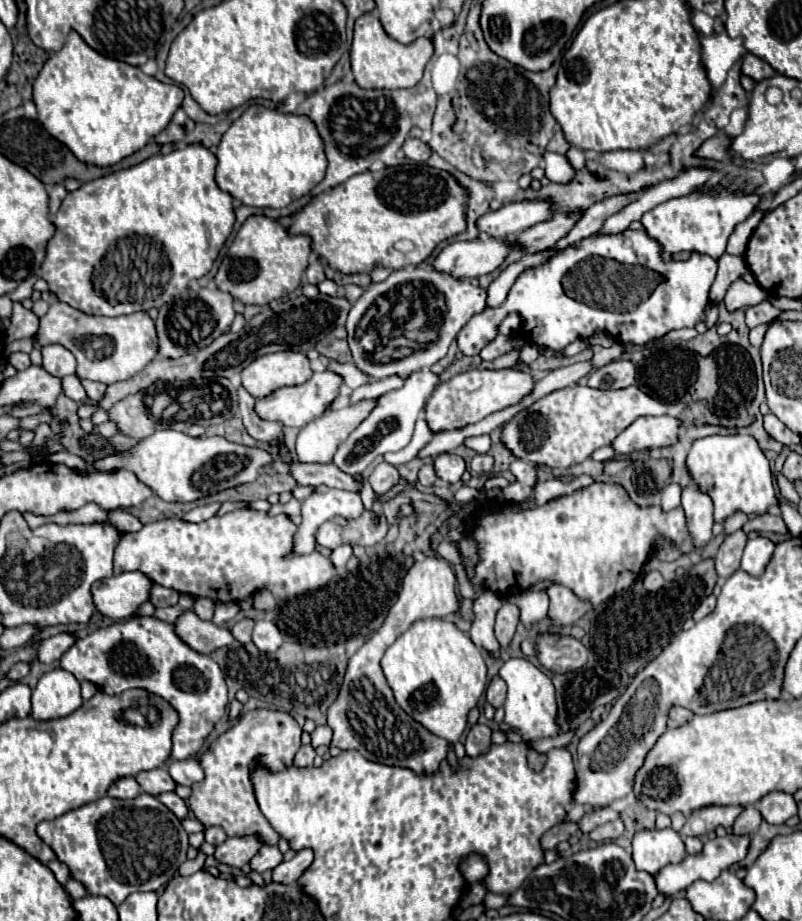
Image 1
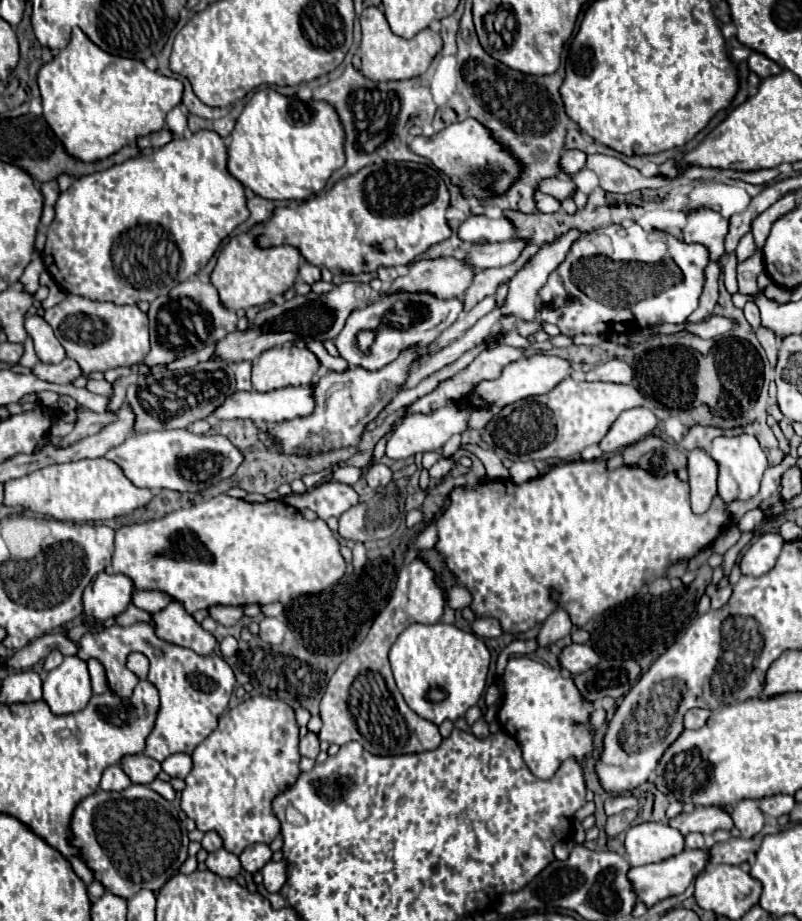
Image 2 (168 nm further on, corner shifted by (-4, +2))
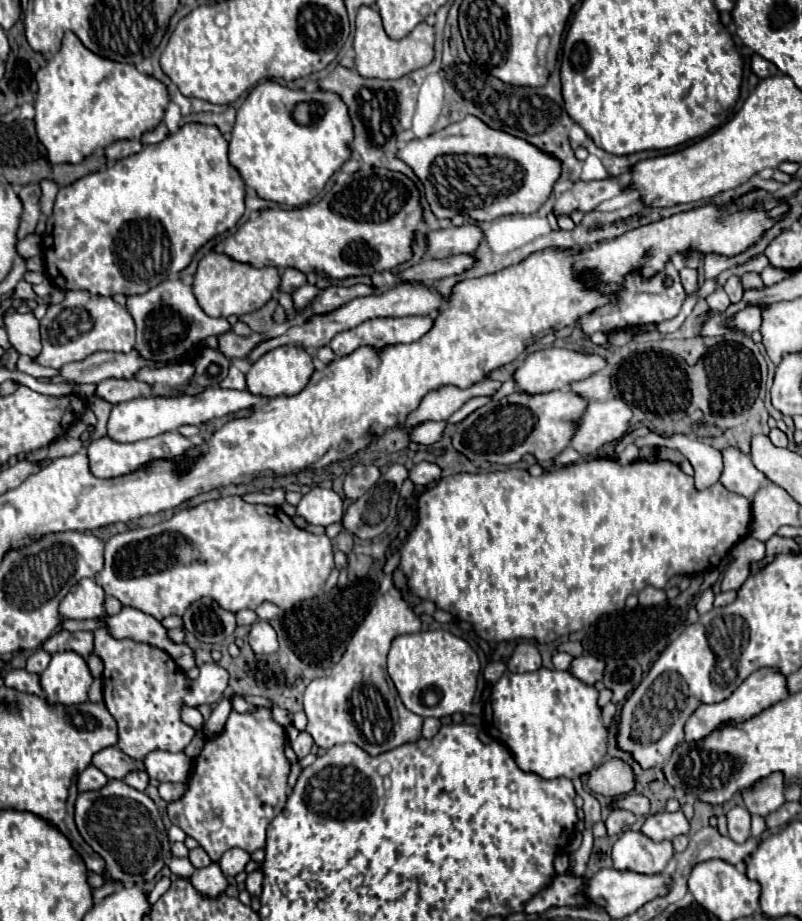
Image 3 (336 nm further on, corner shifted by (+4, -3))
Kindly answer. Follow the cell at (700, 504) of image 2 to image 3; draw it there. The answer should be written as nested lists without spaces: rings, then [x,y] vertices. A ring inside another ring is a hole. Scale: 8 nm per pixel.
[[[650,432],[645,437],[639,437],[635,441],[638,448],[643,446],[650,447],[671,447],[677,449],[683,457],[689,459],[689,463],[693,465],[695,471],[695,489],[703,491],[707,487],[711,487],[713,483],[719,481],[719,475],[723,471],[723,461],[721,461],[721,453],[693,437],[687,435],[671,435],[671,437],[662,437],[654,432]]]

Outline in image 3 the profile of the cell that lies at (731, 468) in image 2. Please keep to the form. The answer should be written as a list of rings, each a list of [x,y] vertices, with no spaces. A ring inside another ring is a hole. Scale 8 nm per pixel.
[[[727,447],[721,451],[721,455],[725,465],[719,479],[721,485],[727,491],[733,491],[737,495],[751,499],[759,491],[761,483],[765,481],[765,475],[757,471],[757,467],[751,463],[751,457],[739,451],[737,447]]]

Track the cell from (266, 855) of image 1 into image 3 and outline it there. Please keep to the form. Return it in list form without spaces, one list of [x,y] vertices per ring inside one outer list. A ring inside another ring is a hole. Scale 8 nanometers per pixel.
[[[231,849],[227,851],[221,859],[219,859],[219,865],[221,865],[221,871],[227,875],[227,877],[235,877],[237,873],[245,871],[245,865],[251,861],[251,855],[247,851],[239,851],[239,849]]]

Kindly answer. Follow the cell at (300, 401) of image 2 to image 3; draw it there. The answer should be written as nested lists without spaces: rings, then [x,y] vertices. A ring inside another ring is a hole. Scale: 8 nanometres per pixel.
[[[207,389],[195,397],[183,395],[173,399],[149,397],[149,399],[131,399],[125,403],[117,403],[111,409],[107,421],[107,437],[117,443],[131,443],[147,437],[155,437],[165,431],[175,431],[181,425],[201,425],[213,421],[217,417],[225,417],[229,413],[237,413],[241,409],[253,409],[261,401],[259,395],[251,395],[249,391],[233,391],[233,389]]]

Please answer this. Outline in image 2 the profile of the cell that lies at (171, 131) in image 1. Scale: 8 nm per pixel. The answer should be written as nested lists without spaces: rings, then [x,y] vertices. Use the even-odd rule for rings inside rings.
[[[163,128],[163,130],[159,130],[158,132],[153,132],[148,136],[139,138],[137,140],[137,146],[141,149],[145,148],[161,148],[165,146],[169,140],[171,140],[173,136],[171,136],[171,132],[167,130],[167,128]]]

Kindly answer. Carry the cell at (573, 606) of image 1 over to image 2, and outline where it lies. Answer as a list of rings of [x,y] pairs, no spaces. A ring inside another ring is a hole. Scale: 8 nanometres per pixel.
[[[555,610],[547,622],[543,622],[539,634],[537,634],[537,644],[541,648],[557,642],[559,638],[567,636],[571,632],[571,620],[569,620],[569,614],[565,610]]]

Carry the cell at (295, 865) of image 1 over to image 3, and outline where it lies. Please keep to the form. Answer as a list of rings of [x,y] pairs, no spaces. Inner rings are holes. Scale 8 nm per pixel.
[[[253,871],[247,875],[247,891],[251,897],[259,897],[261,895],[261,887],[263,887],[263,873],[261,871]]]

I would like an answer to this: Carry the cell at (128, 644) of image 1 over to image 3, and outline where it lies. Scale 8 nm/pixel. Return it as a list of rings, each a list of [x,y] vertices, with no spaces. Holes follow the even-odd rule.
[[[97,629],[95,631],[95,645],[93,645],[93,655],[97,655],[103,665],[103,701],[109,709],[109,713],[115,717],[117,725],[119,725],[119,749],[123,753],[127,753],[133,759],[145,759],[151,751],[183,751],[183,747],[187,747],[187,743],[191,743],[191,739],[195,737],[195,727],[183,723],[181,719],[181,709],[183,707],[199,707],[199,705],[211,705],[217,703],[223,695],[223,691],[227,689],[229,683],[229,675],[227,671],[217,665],[217,663],[203,663],[199,667],[199,679],[189,679],[179,665],[161,649],[143,645],[143,643],[135,643],[133,639],[115,639],[107,629]]]

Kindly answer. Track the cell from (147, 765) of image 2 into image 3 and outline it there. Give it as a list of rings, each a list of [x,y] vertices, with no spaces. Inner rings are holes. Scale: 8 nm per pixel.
[[[117,745],[99,751],[93,757],[93,765],[101,769],[109,779],[125,779],[125,775],[131,771],[145,771],[143,761],[123,755],[123,751],[119,751]]]

